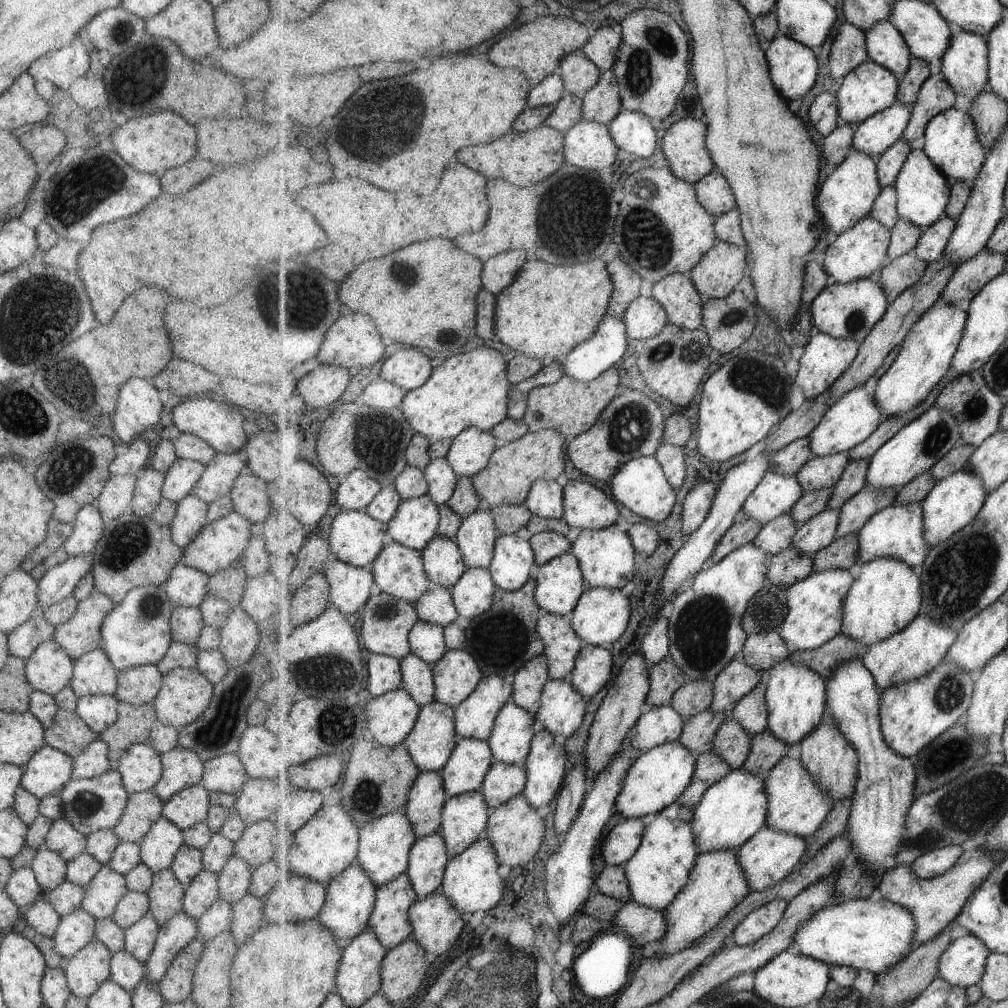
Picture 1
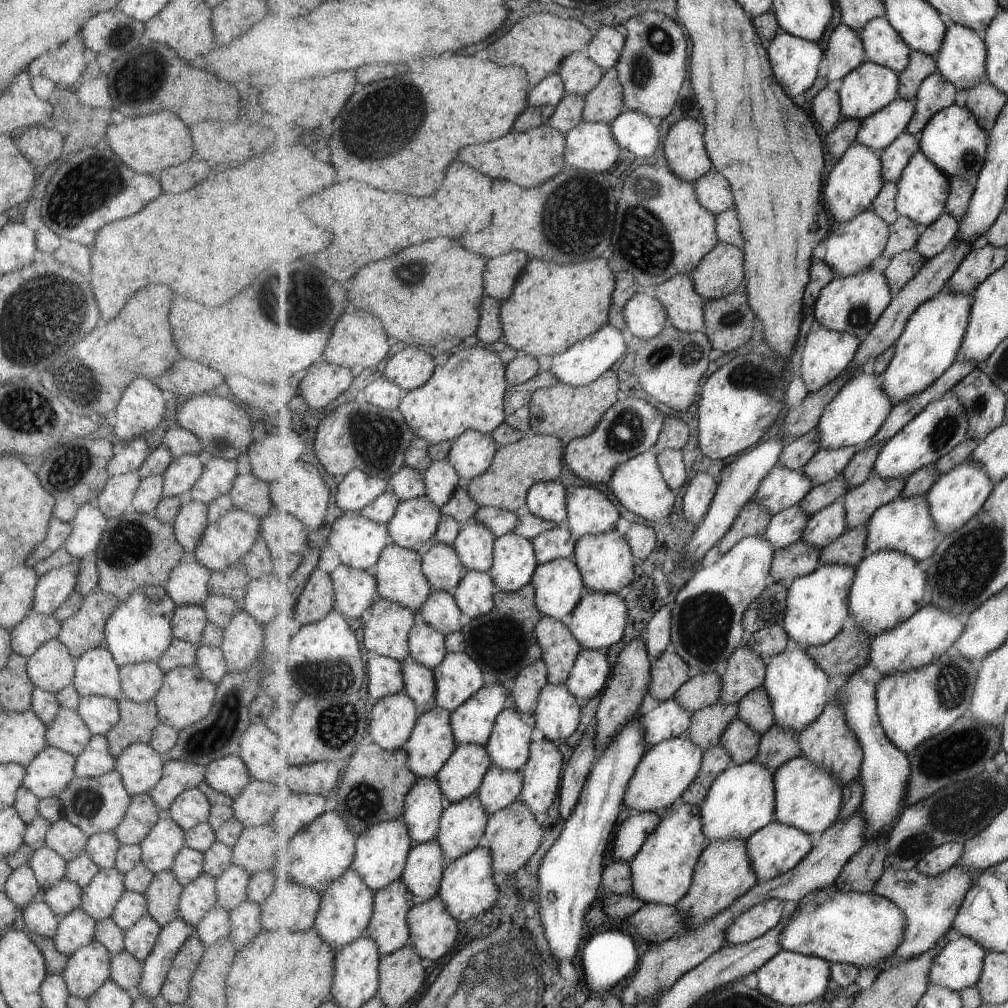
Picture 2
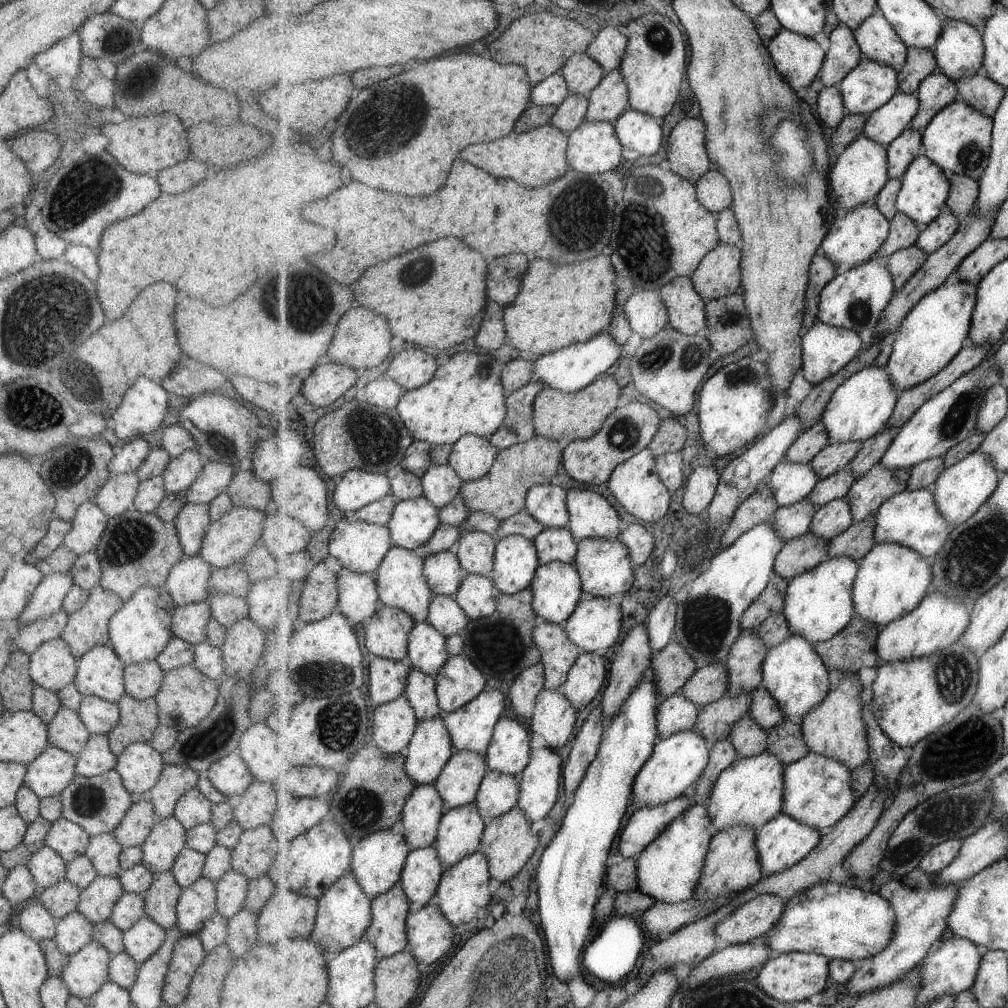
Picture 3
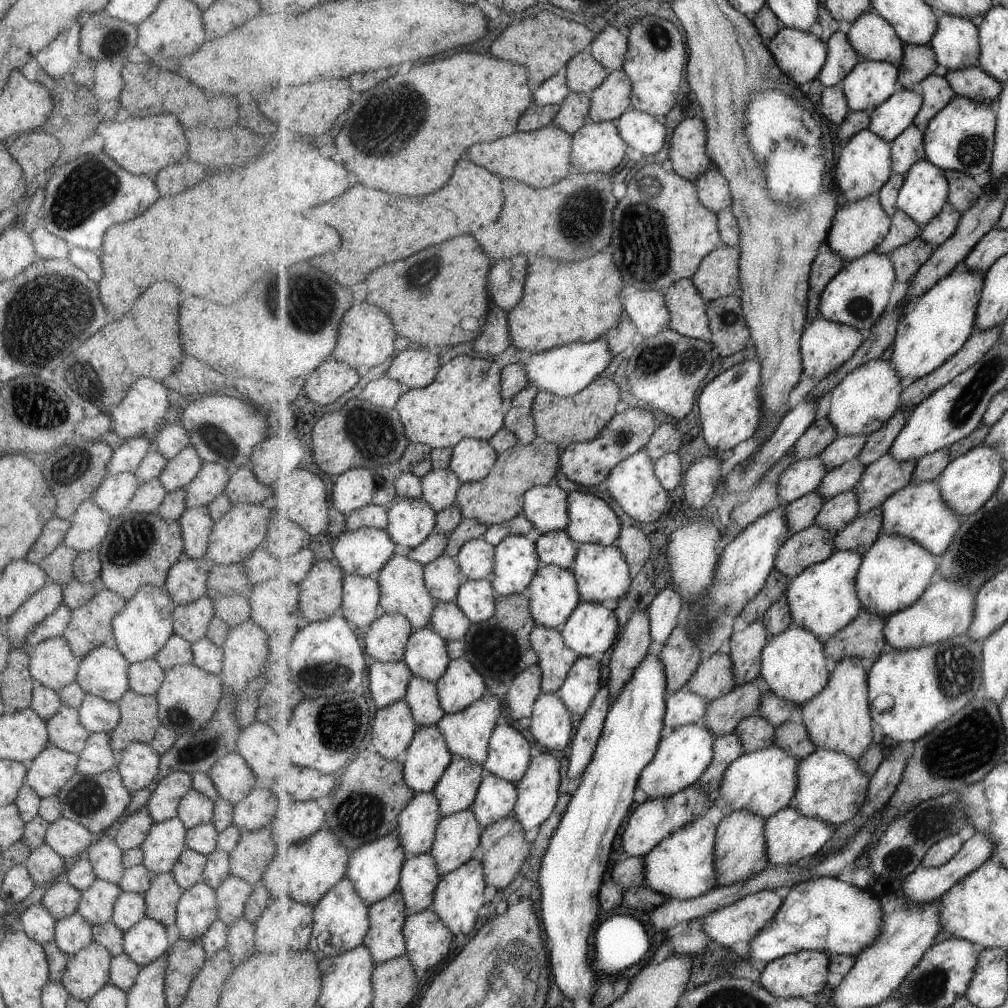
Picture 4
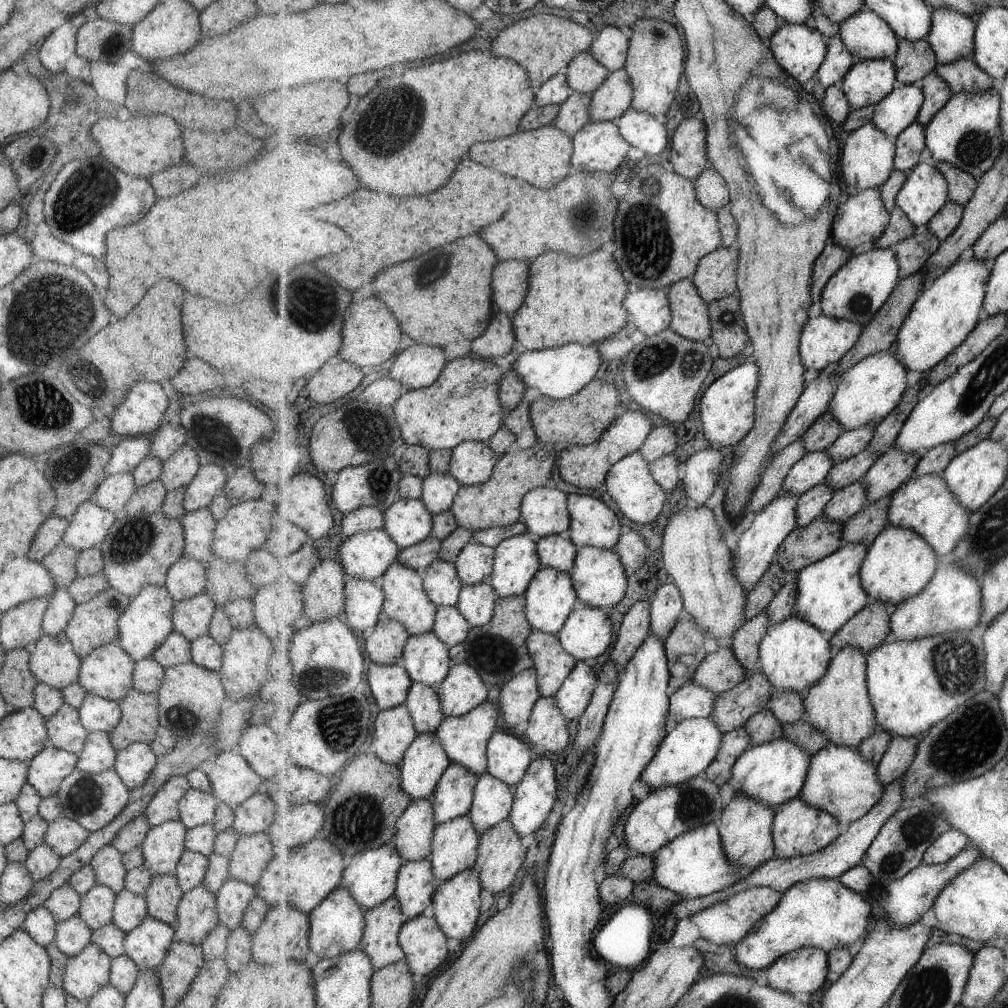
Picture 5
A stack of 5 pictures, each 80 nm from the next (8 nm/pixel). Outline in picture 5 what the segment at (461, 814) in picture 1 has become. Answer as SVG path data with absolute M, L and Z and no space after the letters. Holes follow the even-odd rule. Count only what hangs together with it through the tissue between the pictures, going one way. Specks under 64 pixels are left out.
M469 815L437 825L429 856L437 880L453 879L459 873L475 867L481 837Z

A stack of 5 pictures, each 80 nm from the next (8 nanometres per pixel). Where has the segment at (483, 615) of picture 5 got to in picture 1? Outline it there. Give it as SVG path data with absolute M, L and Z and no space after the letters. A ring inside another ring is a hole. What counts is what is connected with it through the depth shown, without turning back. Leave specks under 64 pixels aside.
M468 567L466 574L450 591L458 614L472 620L493 606L497 589L498 584L489 569Z

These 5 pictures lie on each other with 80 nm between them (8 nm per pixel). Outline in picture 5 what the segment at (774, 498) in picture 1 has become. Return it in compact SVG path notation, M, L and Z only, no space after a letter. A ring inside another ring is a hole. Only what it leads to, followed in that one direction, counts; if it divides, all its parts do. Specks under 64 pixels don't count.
M826 451L807 453L789 471L784 482L783 492L792 493L796 497L805 494L814 486L823 483L834 466L834 460Z

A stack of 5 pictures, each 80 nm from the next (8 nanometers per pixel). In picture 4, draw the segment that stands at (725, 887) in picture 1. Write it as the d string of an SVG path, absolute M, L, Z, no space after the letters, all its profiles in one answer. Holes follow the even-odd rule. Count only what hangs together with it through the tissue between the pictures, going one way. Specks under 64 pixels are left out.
M744 809L732 812L720 821L715 845L717 887L728 887L749 880L770 866L765 831L764 818Z

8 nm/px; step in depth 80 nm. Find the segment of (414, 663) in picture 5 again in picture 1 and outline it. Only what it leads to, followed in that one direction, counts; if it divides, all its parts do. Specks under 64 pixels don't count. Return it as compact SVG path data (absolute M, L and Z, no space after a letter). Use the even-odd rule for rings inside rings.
M421 620L411 629L410 645L413 653L432 666L441 660L449 649L444 628Z

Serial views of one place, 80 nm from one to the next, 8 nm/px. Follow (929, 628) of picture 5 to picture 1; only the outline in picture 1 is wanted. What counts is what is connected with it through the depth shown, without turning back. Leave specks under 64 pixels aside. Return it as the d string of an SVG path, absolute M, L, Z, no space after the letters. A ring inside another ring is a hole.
M919 614L907 628L869 648L862 661L874 674L878 689L882 693L895 685L919 680L933 672L948 656L950 648L958 639L958 634L950 626L937 624L930 617Z

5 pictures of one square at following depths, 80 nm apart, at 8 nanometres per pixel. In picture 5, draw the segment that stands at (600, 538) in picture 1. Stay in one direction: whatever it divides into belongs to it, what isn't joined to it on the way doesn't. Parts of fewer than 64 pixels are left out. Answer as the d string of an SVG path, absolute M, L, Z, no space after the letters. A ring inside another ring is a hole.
M594 546L580 547L570 575L574 580L578 598L592 607L603 607L609 610L627 592L626 568L623 566L620 554L614 549L604 549Z

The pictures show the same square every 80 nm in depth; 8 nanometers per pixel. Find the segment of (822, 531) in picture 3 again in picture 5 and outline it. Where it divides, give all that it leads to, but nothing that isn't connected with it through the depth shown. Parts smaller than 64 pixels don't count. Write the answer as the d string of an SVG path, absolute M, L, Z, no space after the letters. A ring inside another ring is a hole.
M861 480L859 483L838 490L825 507L823 516L844 526L850 518L859 514L867 504L866 487Z

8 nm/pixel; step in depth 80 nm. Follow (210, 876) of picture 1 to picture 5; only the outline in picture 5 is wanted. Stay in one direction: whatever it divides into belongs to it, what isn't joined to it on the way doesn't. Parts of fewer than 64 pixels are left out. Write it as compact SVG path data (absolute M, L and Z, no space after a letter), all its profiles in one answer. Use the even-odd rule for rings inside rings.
M200 884L182 893L176 906L173 941L199 945L201 939L219 924L213 893Z

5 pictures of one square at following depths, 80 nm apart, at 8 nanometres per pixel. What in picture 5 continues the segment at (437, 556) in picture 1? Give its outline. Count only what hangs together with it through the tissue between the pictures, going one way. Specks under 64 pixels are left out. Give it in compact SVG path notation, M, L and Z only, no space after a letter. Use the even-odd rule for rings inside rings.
M437 559L425 570L423 577L427 594L436 605L458 606L464 584L454 562Z

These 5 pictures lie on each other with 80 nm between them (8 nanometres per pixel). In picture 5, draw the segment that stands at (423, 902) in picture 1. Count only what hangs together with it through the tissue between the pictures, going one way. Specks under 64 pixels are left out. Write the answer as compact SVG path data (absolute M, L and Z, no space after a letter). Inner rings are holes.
M421 915L408 919L400 932L400 943L406 952L406 961L420 978L447 964L447 940L447 933L434 916Z

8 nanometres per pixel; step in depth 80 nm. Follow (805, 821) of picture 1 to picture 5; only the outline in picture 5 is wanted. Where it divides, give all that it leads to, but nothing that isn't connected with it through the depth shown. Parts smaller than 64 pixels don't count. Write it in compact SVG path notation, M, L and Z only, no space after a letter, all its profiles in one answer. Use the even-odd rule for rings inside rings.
M829 743L811 759L810 773L799 798L805 804L831 813L843 822L855 822L863 818L882 798L885 787L878 779L878 766L867 761L858 749L840 747Z

